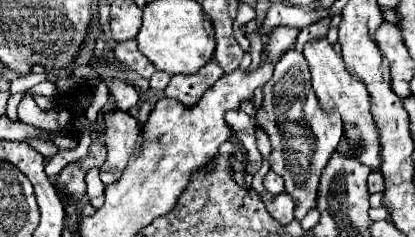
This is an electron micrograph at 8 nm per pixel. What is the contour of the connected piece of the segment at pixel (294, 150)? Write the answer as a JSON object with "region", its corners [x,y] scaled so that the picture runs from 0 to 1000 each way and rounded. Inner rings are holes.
{"region":[[[689,224],[660,283],[655,342],[646,342],[631,376],[636,426],[617,468],[617,502],[641,544],[655,603],[651,713],[684,755],[689,814],[718,857],[708,907],[713,924],[728,924],[742,882],[761,873],[771,730],[814,620],[824,578],[824,502],[819,485],[786,485],[766,443],[747,350],[747,291],[728,224]]]}

